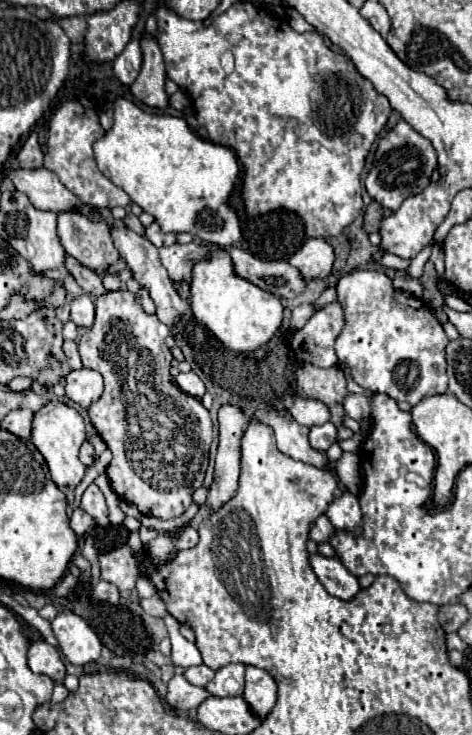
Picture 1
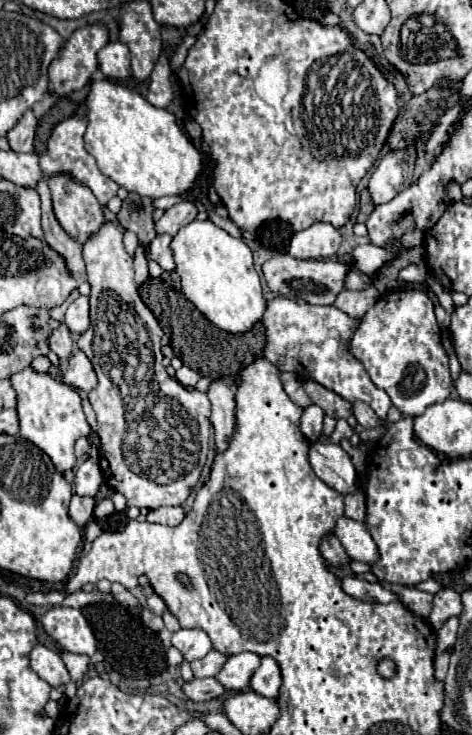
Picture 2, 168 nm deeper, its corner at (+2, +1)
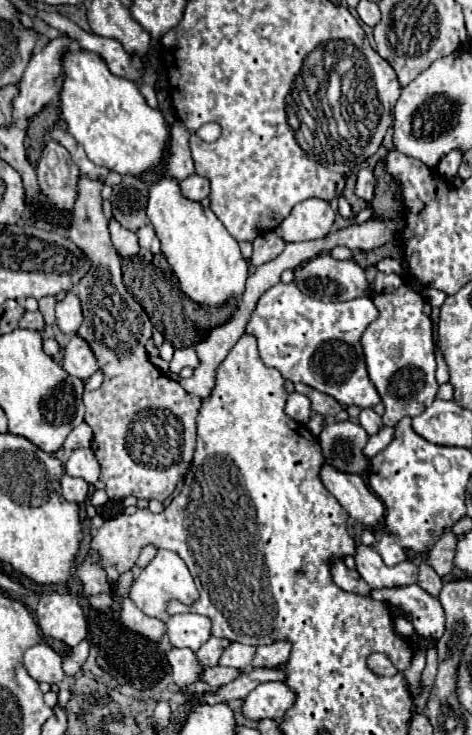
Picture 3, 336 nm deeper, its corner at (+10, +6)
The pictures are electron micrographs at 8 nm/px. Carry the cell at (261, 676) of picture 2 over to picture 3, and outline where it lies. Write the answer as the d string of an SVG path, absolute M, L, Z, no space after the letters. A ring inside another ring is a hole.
M274 642L270 646L258 646L252 666L256 668L280 668L290 656L290 648L284 642Z

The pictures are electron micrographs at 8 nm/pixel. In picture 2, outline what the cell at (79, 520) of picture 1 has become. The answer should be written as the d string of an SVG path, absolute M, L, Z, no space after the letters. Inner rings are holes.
M72 495L72 501L70 501L70 517L76 525L84 527L90 519L92 519L92 511L94 511L94 505L96 501L92 497L80 497L80 495Z

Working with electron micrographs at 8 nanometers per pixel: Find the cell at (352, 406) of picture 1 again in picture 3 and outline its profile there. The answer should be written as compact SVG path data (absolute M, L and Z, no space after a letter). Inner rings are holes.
M362 408L360 416L358 416L358 422L370 436L376 434L382 428L382 418L372 408Z

